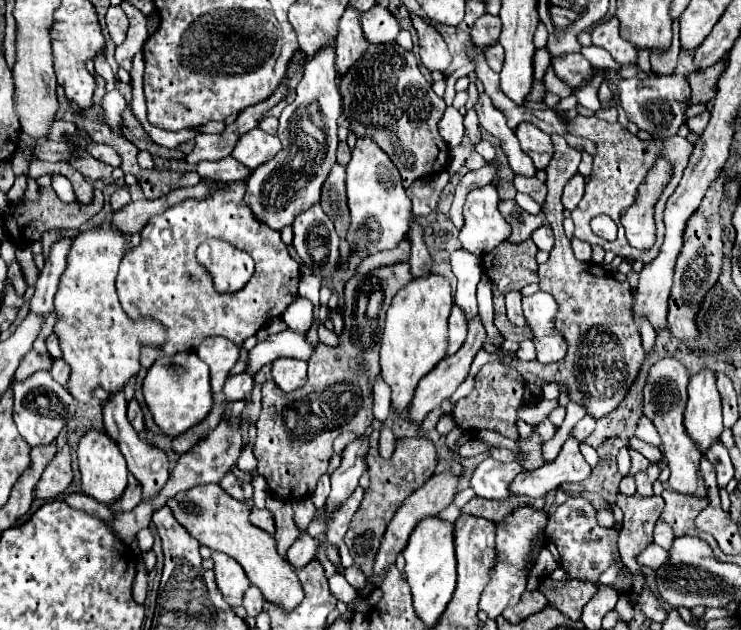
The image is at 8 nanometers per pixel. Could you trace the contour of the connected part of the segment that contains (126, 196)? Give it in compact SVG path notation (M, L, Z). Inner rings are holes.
M126 187L116 189L116 191L112 193L112 197L110 197L110 205L112 205L112 209L114 209L114 211L122 209L122 207L124 207L124 205L128 205L128 203L130 203L130 193L128 193L128 189L126 189Z

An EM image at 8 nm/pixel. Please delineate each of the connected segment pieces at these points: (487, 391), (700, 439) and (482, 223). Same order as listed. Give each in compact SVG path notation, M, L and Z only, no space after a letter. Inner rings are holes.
M486 363L478 375L476 375L476 385L472 389L472 393L464 399L460 399L452 411L452 417L456 421L456 425L462 431L474 433L474 431L482 431L482 429L490 429L490 431L498 431L504 437L510 439L518 439L518 409L524 409L524 391L526 391L526 381L524 377L502 363Z
M710 369L698 371L690 379L684 427L688 435L700 445L702 453L706 453L710 443L718 439L724 429L720 395L716 389L716 375Z
M493 185L476 188L464 203L464 227L460 229L462 247L474 255L492 251L508 237L508 223L498 211L500 199Z

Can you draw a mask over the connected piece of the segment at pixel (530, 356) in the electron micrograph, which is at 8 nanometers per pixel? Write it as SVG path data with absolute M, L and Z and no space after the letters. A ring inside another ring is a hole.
M525 340L521 342L518 351L516 352L517 357L522 361L534 361L536 360L536 349L532 340Z

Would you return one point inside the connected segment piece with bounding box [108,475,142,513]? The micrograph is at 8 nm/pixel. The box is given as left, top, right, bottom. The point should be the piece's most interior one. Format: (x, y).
(130, 498)

